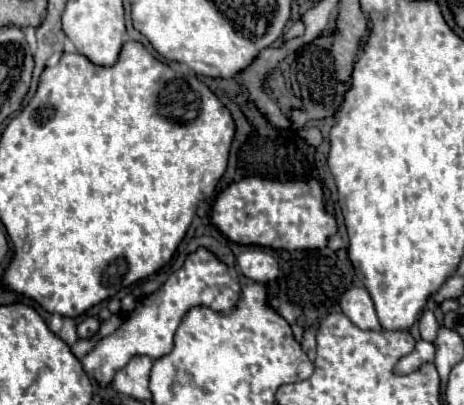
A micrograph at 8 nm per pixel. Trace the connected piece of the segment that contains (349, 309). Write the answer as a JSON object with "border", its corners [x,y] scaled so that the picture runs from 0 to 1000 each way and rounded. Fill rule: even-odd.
{"border":[[[754,711],[741,731],[737,731],[737,770],[776,810],[776,815],[823,815],[815,780],[810,780],[810,760],[806,746],[793,726],[789,711]]]}

